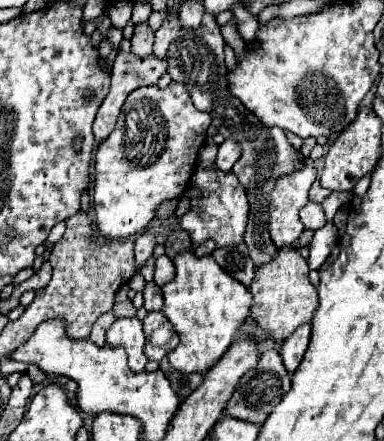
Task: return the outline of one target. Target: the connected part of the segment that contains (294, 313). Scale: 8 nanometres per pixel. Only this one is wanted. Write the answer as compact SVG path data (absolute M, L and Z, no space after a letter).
M291 245L279 247L269 263L257 267L249 291L253 295L251 317L273 333L273 341L285 341L301 323L309 323L317 311L317 289L309 281L309 263Z

